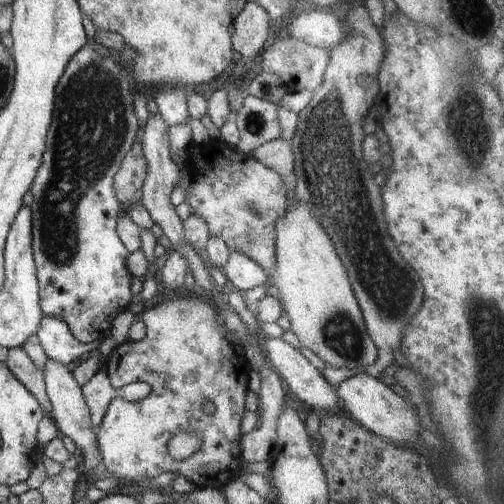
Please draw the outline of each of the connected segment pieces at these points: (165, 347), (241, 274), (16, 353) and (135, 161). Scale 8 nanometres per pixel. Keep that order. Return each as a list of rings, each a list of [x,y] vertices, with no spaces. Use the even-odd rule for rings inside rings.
[[[181,292],[172,297],[169,301],[163,302],[163,304],[154,305],[152,308],[142,312],[139,319],[144,321],[147,326],[146,336],[141,341],[124,341],[121,345],[114,347],[112,352],[108,355],[109,358],[105,364],[107,368],[107,375],[111,380],[111,385],[114,390],[120,388],[121,386],[126,386],[131,382],[147,382],[151,388],[152,392],[147,395],[144,399],[138,401],[126,401],[122,397],[114,397],[107,408],[106,414],[100,423],[100,426],[96,430],[99,454],[101,461],[104,463],[106,470],[110,472],[111,476],[120,478],[124,484],[135,484],[134,479],[141,479],[144,477],[154,478],[160,476],[162,472],[175,472],[179,476],[184,476],[186,480],[194,483],[198,489],[203,488],[217,488],[220,489],[224,486],[225,482],[228,482],[232,477],[239,476],[243,472],[244,463],[241,456],[241,430],[240,423],[243,414],[246,412],[246,406],[244,405],[244,398],[246,398],[246,393],[248,392],[248,380],[250,372],[250,364],[246,358],[241,358],[233,349],[234,344],[232,344],[232,339],[229,338],[227,328],[225,323],[219,318],[220,314],[217,307],[212,304],[212,302],[206,302],[206,297],[200,296],[196,298],[191,298],[193,293]],[[176,432],[187,433],[188,435],[194,435],[200,439],[200,448],[193,452],[188,458],[182,459],[181,461],[174,460],[168,450],[169,441]]]
[[[231,250],[228,262],[221,268],[228,285],[245,293],[249,288],[262,286],[266,282],[267,272],[251,258],[240,251]]]
[[[22,347],[8,349],[7,359],[3,362],[8,370],[25,386],[25,389],[36,398],[46,417],[52,418],[52,407],[45,391],[43,372],[28,358]]]
[[[134,141],[113,178],[113,189],[125,213],[131,204],[142,203],[143,182],[147,177],[147,162],[140,141]]]

